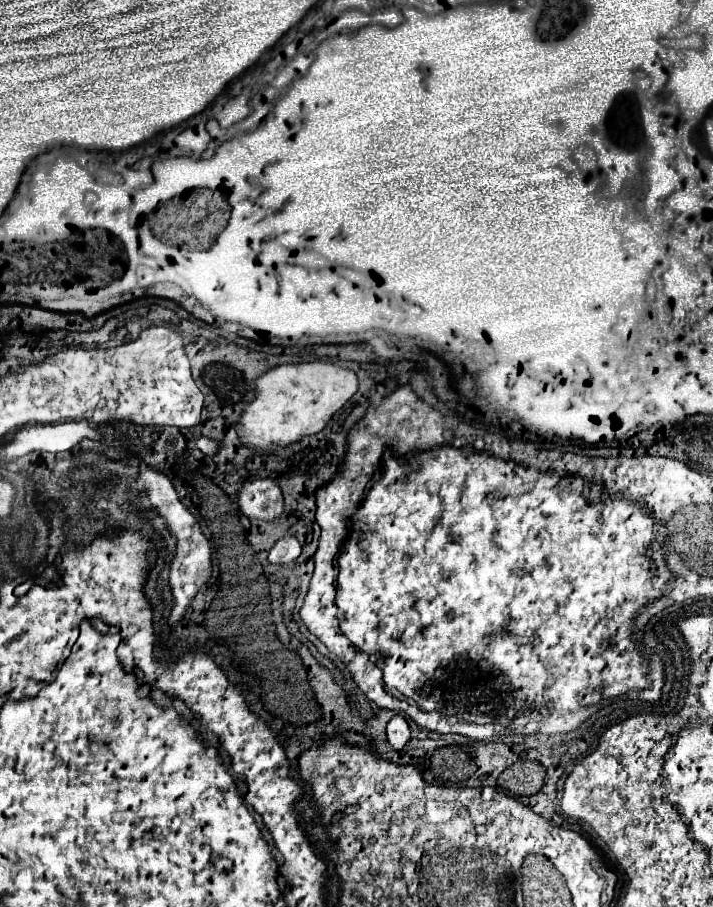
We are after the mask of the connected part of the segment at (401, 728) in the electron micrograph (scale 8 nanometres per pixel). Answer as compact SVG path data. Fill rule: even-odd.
M395 715L389 723L387 723L387 741L393 745L393 749L401 751L405 747L405 743L409 741L411 731L409 725L405 721L403 715Z

